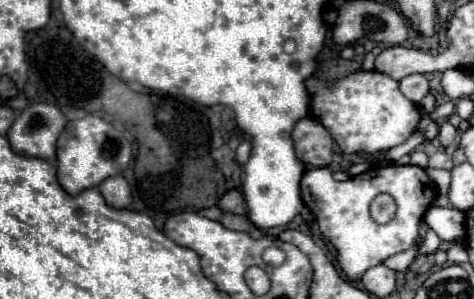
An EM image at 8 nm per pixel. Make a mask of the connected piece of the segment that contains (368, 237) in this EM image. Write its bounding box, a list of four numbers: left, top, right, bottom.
[302,165,436,281]

